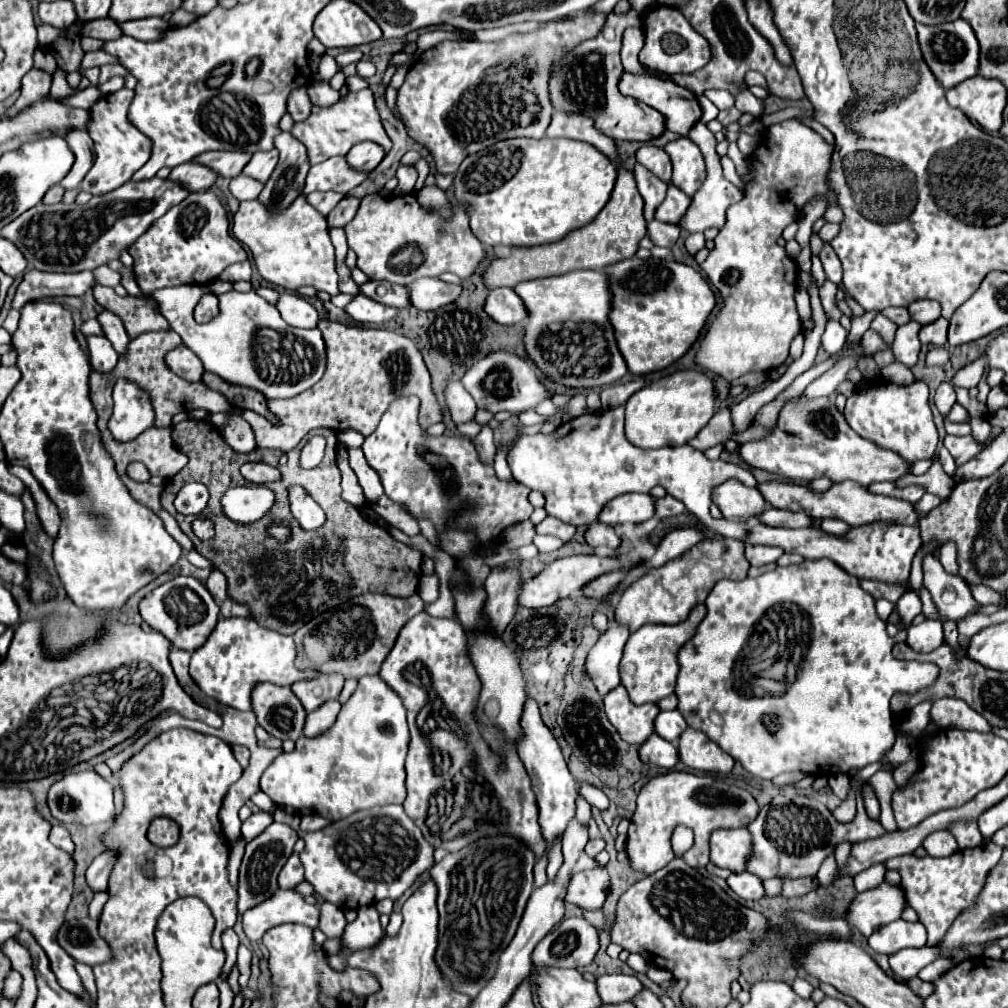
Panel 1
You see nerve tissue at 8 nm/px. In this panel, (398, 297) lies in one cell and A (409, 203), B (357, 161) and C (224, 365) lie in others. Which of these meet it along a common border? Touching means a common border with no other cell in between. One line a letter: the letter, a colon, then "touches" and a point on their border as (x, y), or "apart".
A: touches (389, 282)
B: apart
C: apart

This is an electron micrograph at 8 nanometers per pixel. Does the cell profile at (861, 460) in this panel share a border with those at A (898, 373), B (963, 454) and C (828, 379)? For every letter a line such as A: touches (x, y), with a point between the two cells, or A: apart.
A: apart
B: apart
C: touches (816, 397)

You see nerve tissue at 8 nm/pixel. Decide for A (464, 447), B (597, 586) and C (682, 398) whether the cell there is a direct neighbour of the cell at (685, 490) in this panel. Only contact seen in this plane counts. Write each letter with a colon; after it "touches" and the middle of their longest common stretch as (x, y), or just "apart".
A: touches (522, 483)
B: apart
C: touches (638, 446)

